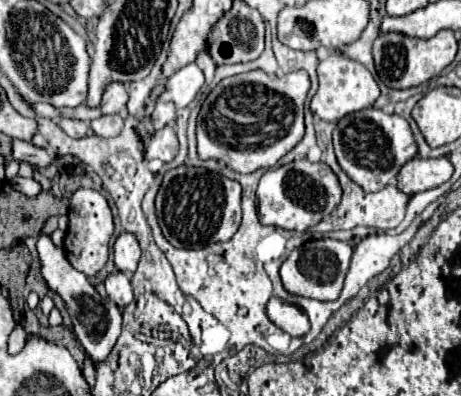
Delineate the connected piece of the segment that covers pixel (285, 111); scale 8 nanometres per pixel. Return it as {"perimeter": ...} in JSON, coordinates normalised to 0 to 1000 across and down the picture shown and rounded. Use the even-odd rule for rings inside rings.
{"perimeter":[[[547,177],[482,202],[451,237],[430,293],[430,394],[438,404],[482,404],[521,439],[599,419],[659,343],[659,253],[668,227],[672,197],[659,177],[612,197]]]}

